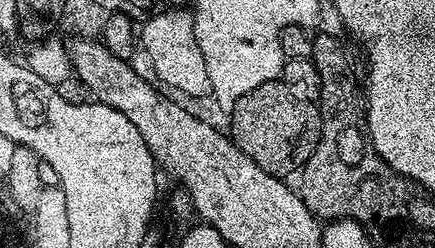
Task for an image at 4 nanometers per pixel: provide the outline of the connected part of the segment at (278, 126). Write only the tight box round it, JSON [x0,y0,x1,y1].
[228,78,322,178]

